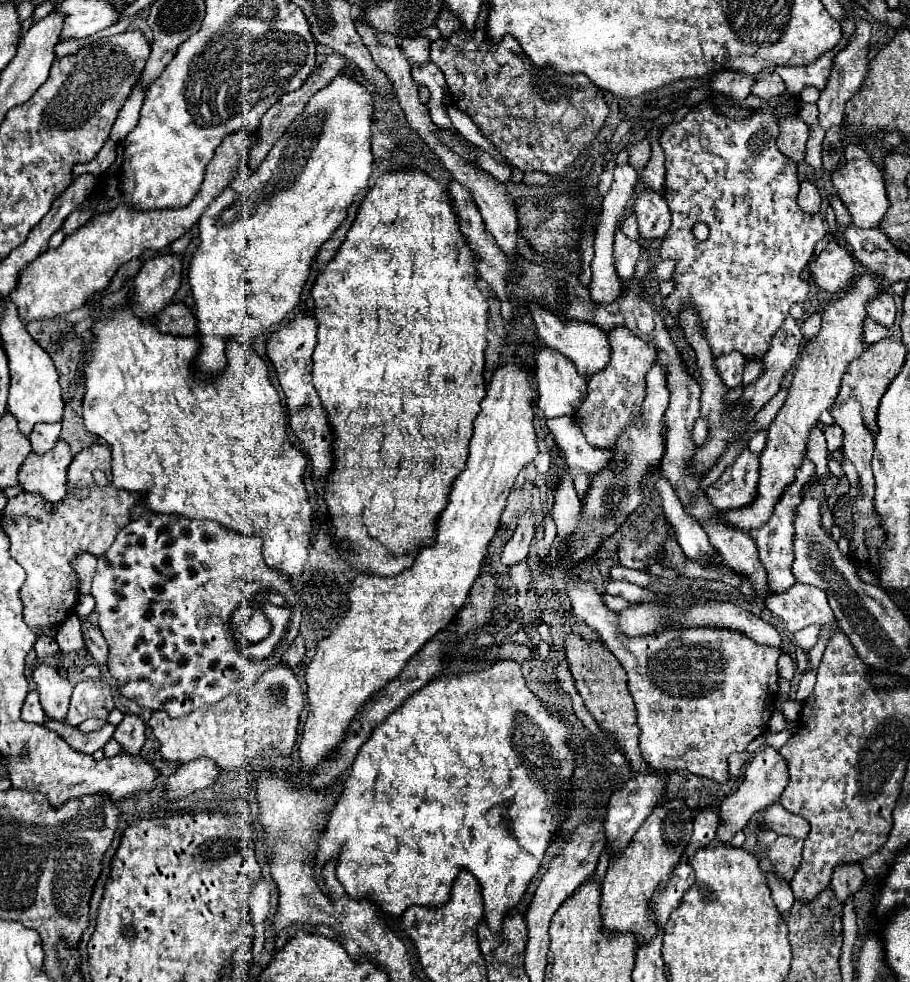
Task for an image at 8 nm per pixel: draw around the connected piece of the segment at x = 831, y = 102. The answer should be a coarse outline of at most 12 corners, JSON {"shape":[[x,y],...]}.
{"shape":[[870,24],[838,52],[816,104],[820,126],[840,126],[844,104],[868,72]]}

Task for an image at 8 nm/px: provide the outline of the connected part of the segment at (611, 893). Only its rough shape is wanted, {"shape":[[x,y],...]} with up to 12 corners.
{"shape":[[682,800],[652,810],[602,882],[602,930],[658,932],[652,894],[692,836]]}

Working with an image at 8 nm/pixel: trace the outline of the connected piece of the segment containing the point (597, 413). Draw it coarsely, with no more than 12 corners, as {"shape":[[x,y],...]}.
{"shape":[[610,330],[610,368],[574,414],[586,442],[612,448],[644,400],[656,348]]}

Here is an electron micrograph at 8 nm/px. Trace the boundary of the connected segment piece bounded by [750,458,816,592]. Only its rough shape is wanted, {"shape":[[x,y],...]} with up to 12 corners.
{"shape":[[804,458],[778,500],[778,522],[750,530],[774,592],[796,580],[794,514],[816,476]]}

